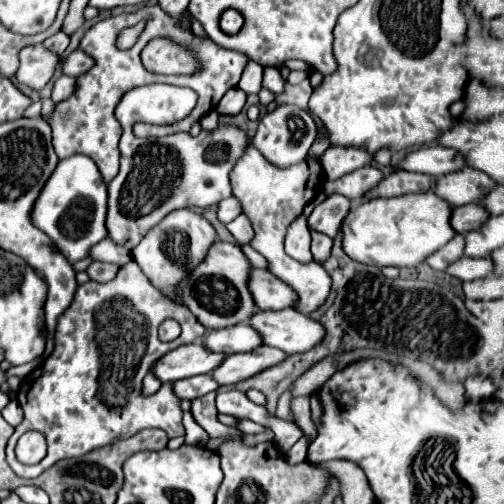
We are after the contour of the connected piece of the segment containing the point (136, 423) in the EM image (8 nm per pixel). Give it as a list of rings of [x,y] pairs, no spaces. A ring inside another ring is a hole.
[[[128,262],[120,268],[114,280],[100,284],[100,282],[84,282],[78,286],[72,304],[60,314],[56,320],[56,332],[54,332],[54,350],[44,362],[32,370],[20,384],[20,390],[16,394],[16,400],[20,402],[24,410],[24,420],[20,426],[16,426],[16,432],[8,440],[6,446],[6,460],[10,468],[22,476],[22,478],[36,478],[44,470],[48,470],[52,464],[64,458],[76,458],[84,456],[94,448],[112,444],[118,438],[134,436],[136,432],[144,428],[160,428],[168,434],[168,438],[176,438],[184,434],[182,426],[182,410],[180,400],[172,392],[172,384],[162,384],[162,388],[154,396],[142,396],[142,378],[150,372],[152,364],[164,356],[166,352],[200,340],[206,334],[206,328],[192,316],[192,312],[186,306],[176,306],[170,298],[166,298],[158,288],[152,288],[144,272],[136,262]],[[174,318],[182,326],[182,334],[170,342],[160,342],[158,338],[158,326],[162,320]],[[38,430],[46,436],[48,442],[48,454],[42,462],[34,466],[26,466],[18,462],[14,448],[18,438],[28,432]]]

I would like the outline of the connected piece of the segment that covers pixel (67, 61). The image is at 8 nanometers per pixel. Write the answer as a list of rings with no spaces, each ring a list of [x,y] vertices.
[[[74,50],[68,58],[62,58],[58,68],[68,76],[80,76],[92,66],[92,58],[86,56],[82,50]]]

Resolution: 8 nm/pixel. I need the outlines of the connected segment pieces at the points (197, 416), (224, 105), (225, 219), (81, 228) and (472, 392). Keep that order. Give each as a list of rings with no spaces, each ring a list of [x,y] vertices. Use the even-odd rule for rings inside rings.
[[[208,392],[206,396],[200,396],[196,400],[192,400],[192,416],[194,420],[210,434],[210,438],[220,438],[220,436],[232,436],[232,434],[240,434],[236,428],[232,426],[224,426],[218,422],[218,410],[214,404],[216,392]]]
[[[232,88],[224,94],[224,98],[220,100],[220,104],[216,106],[216,112],[222,116],[236,116],[246,102],[246,92],[240,88]]]
[[[226,198],[218,204],[218,218],[222,224],[228,224],[240,214],[240,204],[236,198]]]
[[[84,154],[70,156],[68,160],[60,160],[48,184],[44,184],[36,206],[32,208],[32,224],[50,236],[52,244],[68,258],[70,262],[78,262],[88,256],[88,250],[108,236],[106,230],[106,184],[92,160]]]
[[[480,374],[466,378],[464,386],[466,386],[466,400],[482,400],[496,392],[496,384],[492,382],[492,378]]]

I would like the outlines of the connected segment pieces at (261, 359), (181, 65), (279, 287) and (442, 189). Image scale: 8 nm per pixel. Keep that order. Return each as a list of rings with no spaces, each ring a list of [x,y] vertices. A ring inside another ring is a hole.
[[[260,346],[256,352],[238,352],[232,356],[226,356],[224,364],[212,372],[212,378],[218,384],[236,384],[240,380],[246,380],[278,362],[282,362],[286,354],[278,348]]]
[[[168,38],[151,40],[140,56],[146,70],[156,74],[190,76],[198,70],[198,60],[192,50]]]
[[[252,268],[248,288],[260,310],[284,310],[296,302],[294,290],[262,268]]]
[[[462,168],[460,172],[450,172],[446,176],[434,178],[434,194],[452,206],[464,206],[480,202],[494,182],[476,168]]]

